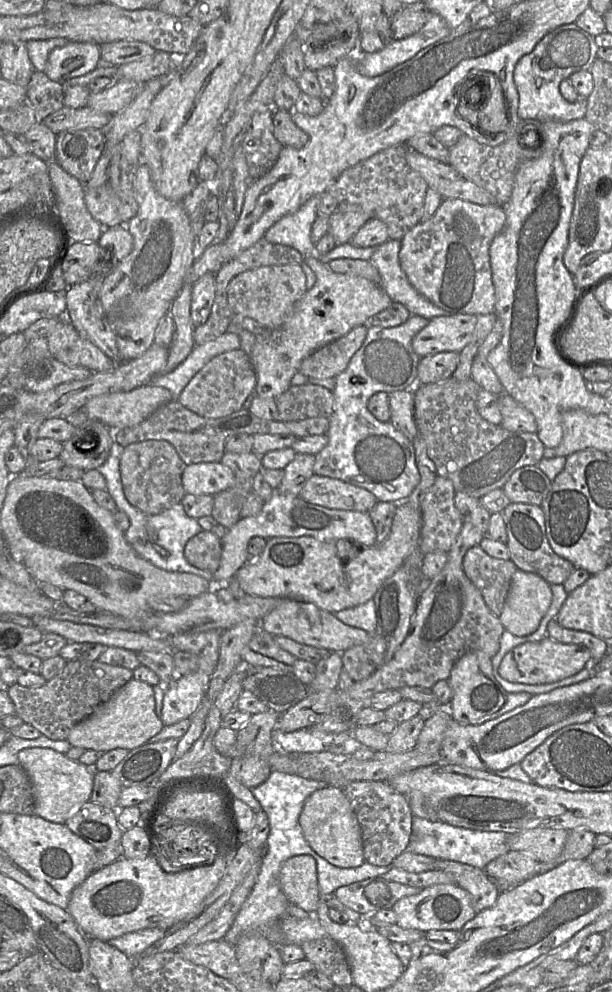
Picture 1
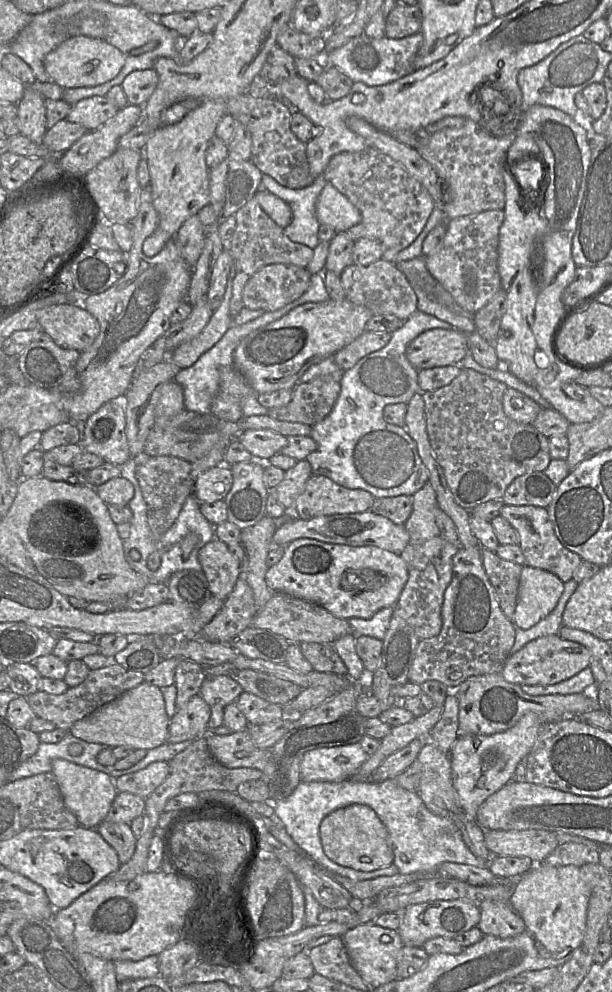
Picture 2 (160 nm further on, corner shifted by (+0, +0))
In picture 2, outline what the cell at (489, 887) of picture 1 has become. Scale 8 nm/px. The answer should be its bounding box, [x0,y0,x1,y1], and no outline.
[477,901,525,938]

